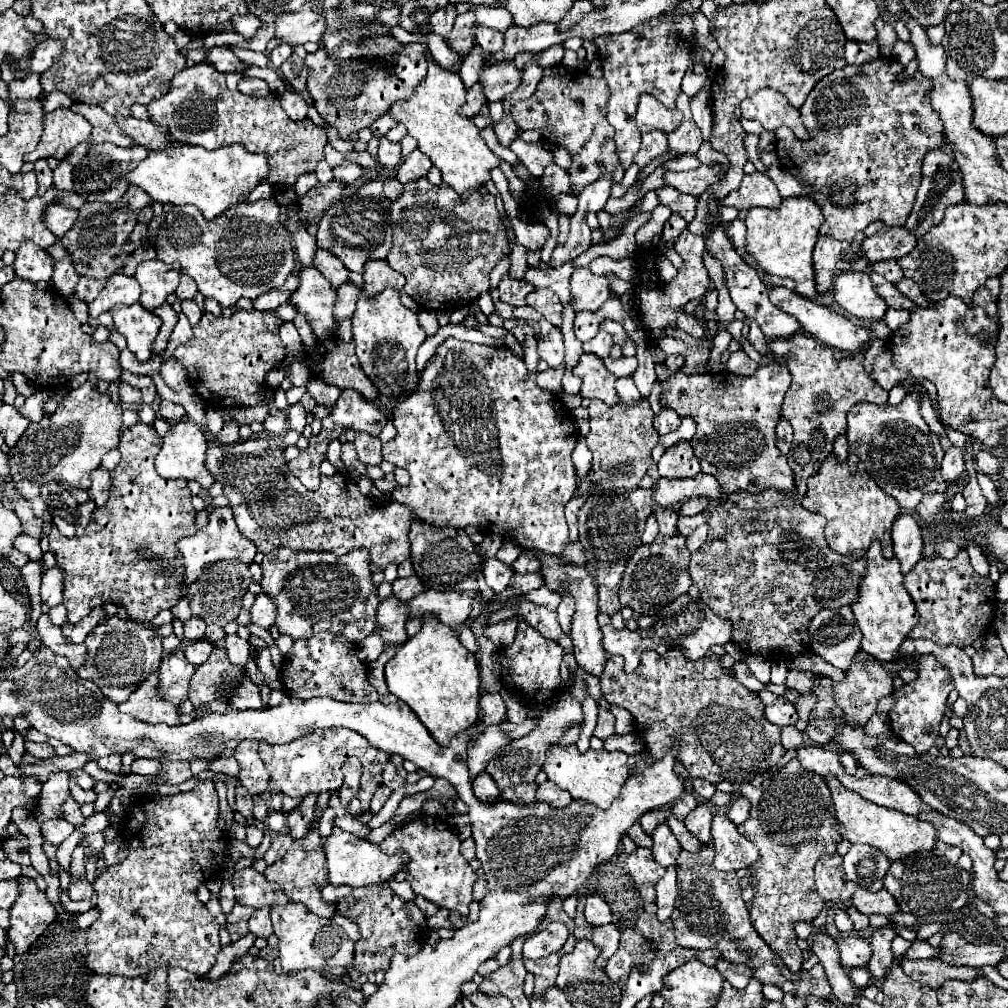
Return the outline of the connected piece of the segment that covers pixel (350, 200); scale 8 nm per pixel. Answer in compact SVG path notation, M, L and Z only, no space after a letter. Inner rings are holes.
M371 179L361 189L349 197L341 197L331 205L319 221L317 245L329 249L337 255L349 271L363 273L363 265L371 259L385 259L391 249L391 221L389 221L391 201L383 197L383 181Z

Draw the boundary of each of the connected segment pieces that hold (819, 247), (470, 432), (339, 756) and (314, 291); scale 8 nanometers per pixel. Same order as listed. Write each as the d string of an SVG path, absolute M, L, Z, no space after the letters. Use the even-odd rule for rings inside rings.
M855 235L855 241L837 241L833 237L819 237L813 251L813 271L819 293L831 289L835 275L845 271L867 271L869 261L861 253L865 235Z
M453 339L453 355L449 353L445 363L439 363L439 361L427 363L427 367L421 375L419 389L393 409L393 425L397 427L397 437L391 443L383 445L383 459L397 465L397 467L403 467L411 475L411 485L409 487L397 487L391 493L391 497L401 505L411 507L419 515L419 519L429 523L429 525L435 525L435 527L475 525L483 533L497 533L503 539L513 539L523 549L537 549L543 553L559 555L563 551L563 547L569 545L569 531L567 531L563 509L565 509L567 501L573 497L575 487L577 487L575 467L571 463L571 451L575 449L575 443L577 443L577 429L575 429L573 421L565 423L567 417L565 417L563 405L559 403L559 399L555 399L555 395L551 391L541 389L535 383L535 377L537 375L531 373L525 367L525 363L507 347L491 347L491 345L465 343L465 341Z
M319 729L315 733L309 733L305 737L299 737L291 743L283 745L269 745L269 743L259 743L259 757L263 759L267 771L271 773L271 779L275 787L289 795L289 797L305 797L307 793L323 793L323 791L333 791L343 785L343 773L341 767L347 761L347 757L357 757L363 765L362 782L363 795L359 795L363 811L369 809L369 801L377 787L381 785L381 775L383 775L383 765L389 761L389 753L383 753L367 743L365 737L351 729Z
M313 267L301 271L301 287L291 295L291 303L295 303L297 311L303 313L313 329L313 333L321 339L329 337L335 331L335 293L331 283Z

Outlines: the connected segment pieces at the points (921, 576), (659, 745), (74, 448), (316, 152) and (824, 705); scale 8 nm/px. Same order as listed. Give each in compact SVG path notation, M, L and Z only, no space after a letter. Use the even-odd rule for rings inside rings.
M961 549L955 559L921 559L905 577L905 589L909 591L919 613L919 623L909 633L911 639L931 639L937 645L957 645L963 649L973 645L975 639L983 637L997 617L999 601L995 595L995 585L989 577L981 577L973 571L965 549Z
M645 651L645 653L641 655L639 667L637 667L631 675L625 675L625 671L623 671L623 657L621 657L621 655L611 655L611 657L607 659L607 665L605 665L603 673L601 673L601 691L603 691L605 699L607 699L611 705L623 707L623 709L627 709L627 711L635 717L637 735L645 741L647 751L653 753L655 759L663 757L663 753L667 753L667 747L673 745L675 741L679 741L679 753L675 755L677 761L681 761L681 763L685 765L685 769L687 769L687 773L689 773L691 777L705 779L705 781L709 781L709 783L713 783L713 785L719 783L719 781L749 783L755 775L761 775L761 773L769 771L769 769L785 755L785 749L783 749L783 745L781 745L781 741L779 741L779 727L773 725L773 723L769 723L769 721L765 719L765 715L763 715L763 703L761 703L759 695L753 693L753 691L749 691L747 687L743 687L743 685L737 681L737 677L733 675L733 671L723 671L721 665L719 665L719 657L713 655L713 653L707 653L707 657L703 657L703 659L699 659L699 661L687 661L681 651L669 651L669 653L665 653L665 655L659 655L659 653L655 653L655 651Z
M91 381L73 389L57 407L51 417L43 417L39 423L29 423L27 431L9 451L11 475L17 491L33 505L37 517L43 515L43 499L39 489L49 481L63 481L75 489L89 489L89 473L101 467L101 459L111 449L119 447L119 435L123 429L121 405L111 401L111 393L101 393Z
M199 63L187 67L173 77L171 89L157 101L147 105L151 121L157 125L167 125L171 137L179 143L201 145L205 149L219 149L225 145L239 143L253 153L265 153L269 159L269 179L271 187L293 185L299 175L313 173L315 165L323 159L323 147L327 145L327 135L311 119L295 123L287 117L279 105L277 95L267 97L247 97L239 91L229 91L225 85L225 75L219 73L211 63Z
M877 659L853 661L843 681L831 681L829 677L821 675L813 683L811 693L817 697L817 705L809 715L809 725L805 727L805 733L815 745L827 745L835 741L835 729L839 725L849 725L849 723L851 725L855 723L855 727L867 725L871 715L875 713L879 699L893 693L893 677Z

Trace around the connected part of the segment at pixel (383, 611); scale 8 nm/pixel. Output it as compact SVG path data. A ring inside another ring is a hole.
M395 595L381 599L377 613L375 613L375 633L383 637L385 649L387 647L401 647L409 635L405 629L407 617L407 603L399 601Z

